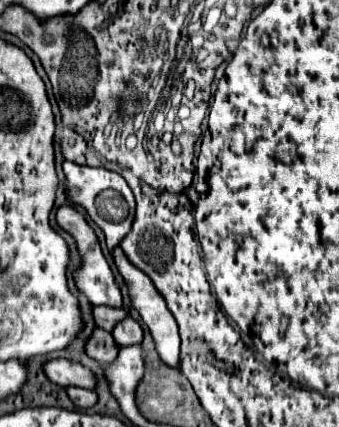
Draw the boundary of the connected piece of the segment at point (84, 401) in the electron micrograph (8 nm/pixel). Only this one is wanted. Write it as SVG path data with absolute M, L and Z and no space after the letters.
M67 387L67 393L71 397L71 401L81 407L81 409L89 409L97 403L97 393L89 391L89 389L79 389L79 387Z

